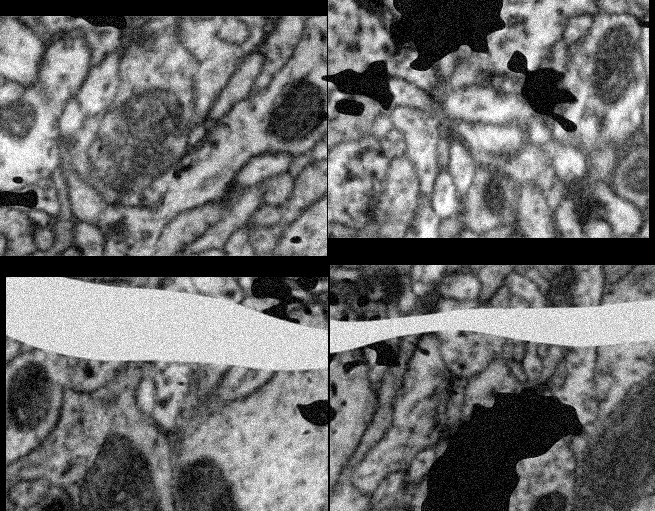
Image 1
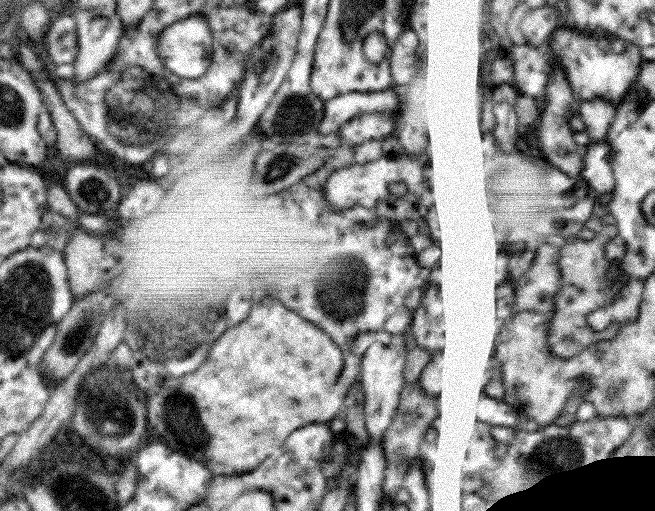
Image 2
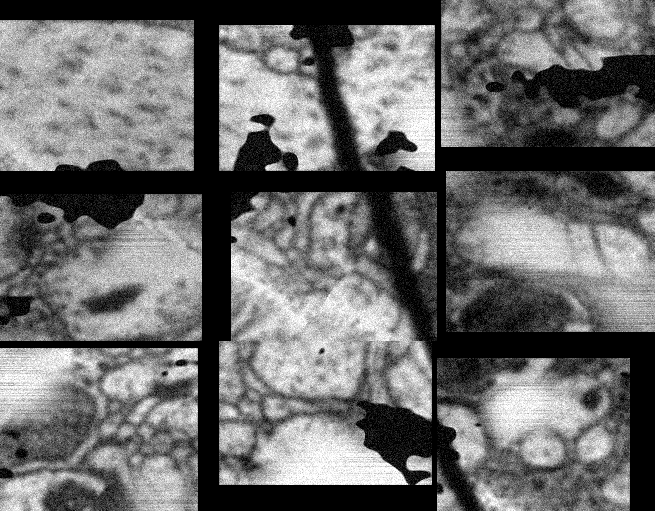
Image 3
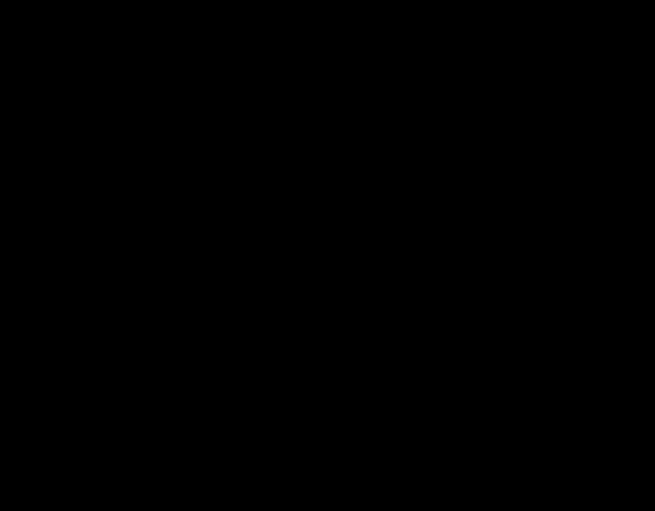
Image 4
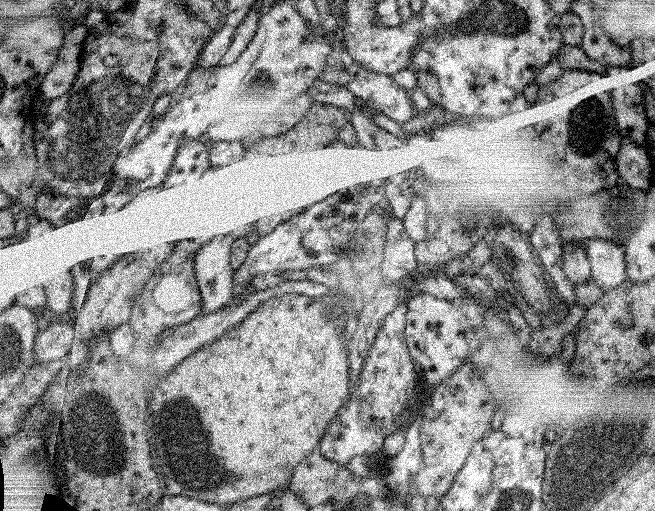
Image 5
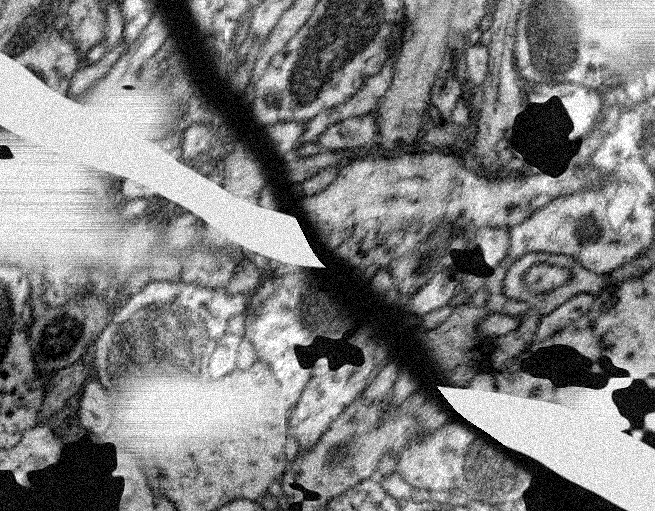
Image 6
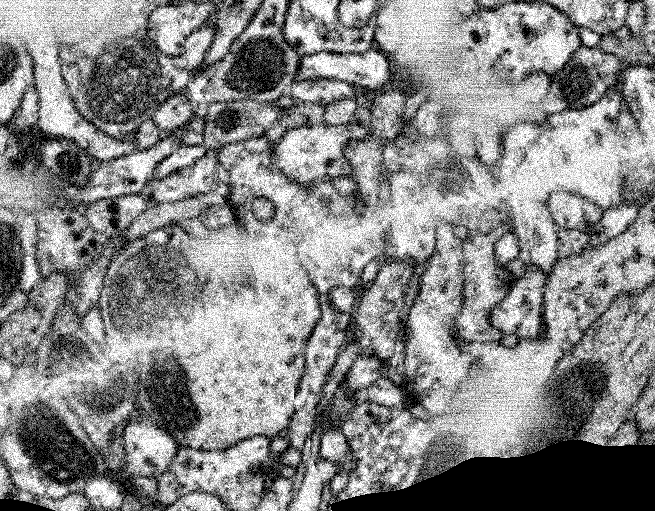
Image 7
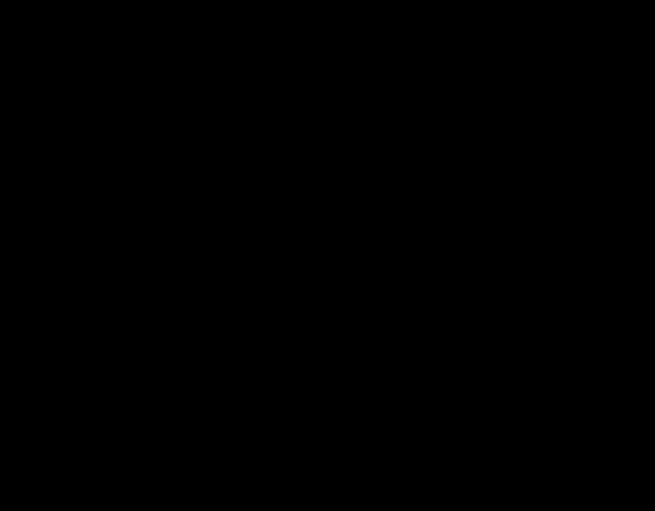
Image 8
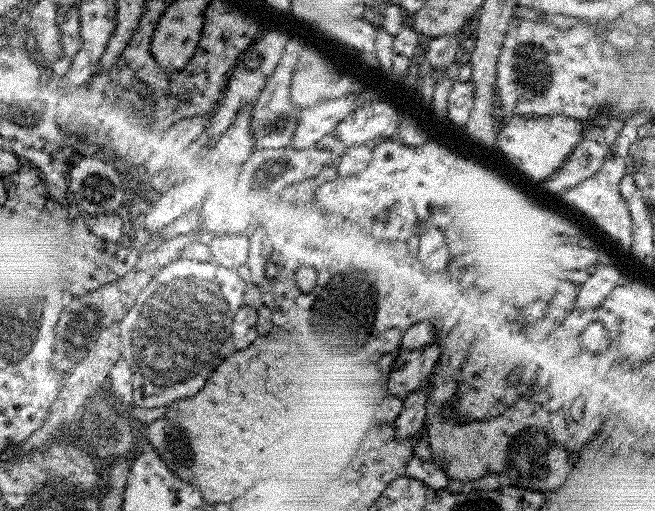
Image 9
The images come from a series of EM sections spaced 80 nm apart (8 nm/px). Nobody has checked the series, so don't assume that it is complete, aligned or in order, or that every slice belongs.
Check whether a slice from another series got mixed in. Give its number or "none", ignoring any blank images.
3

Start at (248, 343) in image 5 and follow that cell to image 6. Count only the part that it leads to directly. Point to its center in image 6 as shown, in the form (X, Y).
(232, 439)

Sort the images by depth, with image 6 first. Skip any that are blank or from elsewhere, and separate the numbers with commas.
6, 9, 2, 7, 1, 5

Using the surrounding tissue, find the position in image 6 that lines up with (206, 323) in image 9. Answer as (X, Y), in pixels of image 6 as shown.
(182, 348)

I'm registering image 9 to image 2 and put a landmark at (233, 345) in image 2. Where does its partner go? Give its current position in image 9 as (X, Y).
(235, 368)

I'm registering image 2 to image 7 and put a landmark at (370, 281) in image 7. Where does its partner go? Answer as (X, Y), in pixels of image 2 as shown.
(418, 296)

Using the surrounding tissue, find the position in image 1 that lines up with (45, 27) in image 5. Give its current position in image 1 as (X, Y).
(77, 48)

